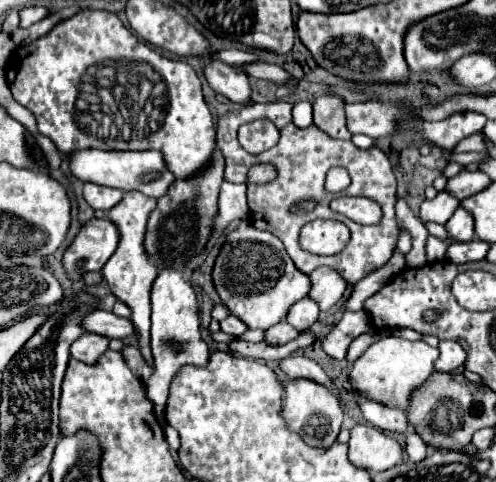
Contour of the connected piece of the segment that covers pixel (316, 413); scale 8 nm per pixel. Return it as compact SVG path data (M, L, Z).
M289 380L285 384L285 400L281 418L287 428L303 438L303 442L311 448L331 448L337 442L337 434L341 430L343 410L337 400L325 386L313 384L313 380Z

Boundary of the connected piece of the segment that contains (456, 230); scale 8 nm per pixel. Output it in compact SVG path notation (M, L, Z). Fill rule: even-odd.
M457 208L457 212L445 224L445 230L455 242L469 242L473 240L473 218L463 208Z

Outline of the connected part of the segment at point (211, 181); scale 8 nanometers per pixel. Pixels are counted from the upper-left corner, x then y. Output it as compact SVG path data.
M215 148L211 160L201 172L185 180L179 178L173 180L165 196L157 200L157 206L147 220L143 248L149 260L159 270L175 268L179 272L185 272L185 264L205 250L205 244L209 242L213 232L213 220L217 216L217 194L221 180L223 180L223 154L219 148Z

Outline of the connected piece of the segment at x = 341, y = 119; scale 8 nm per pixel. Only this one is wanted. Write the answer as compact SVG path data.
M319 96L313 102L313 124L339 140L351 140L349 130L345 128L345 110L343 100L337 96Z

